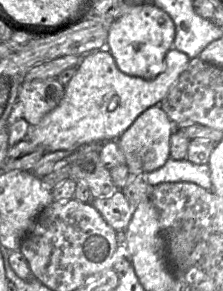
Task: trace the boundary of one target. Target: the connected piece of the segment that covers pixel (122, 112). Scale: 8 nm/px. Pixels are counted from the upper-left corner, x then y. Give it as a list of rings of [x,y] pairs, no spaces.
[[[106,48],[86,54],[65,87],[65,95],[59,105],[47,113],[38,125],[31,127],[26,139],[46,152],[118,140],[140,114],[167,96],[190,60],[185,53],[172,48],[165,56],[164,70],[153,79],[143,79],[122,72]]]

